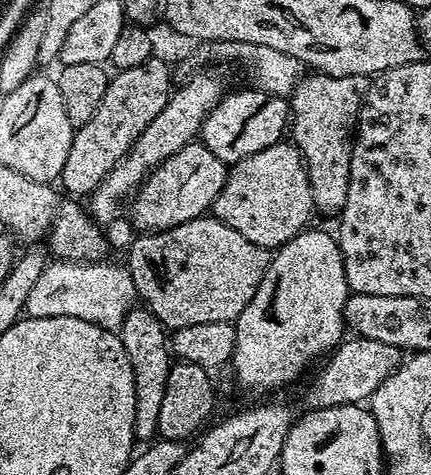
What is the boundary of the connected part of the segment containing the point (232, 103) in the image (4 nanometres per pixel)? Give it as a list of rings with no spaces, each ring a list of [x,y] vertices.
[[[254,87],[246,88],[238,93],[226,92],[201,121],[200,144],[205,145],[207,151],[211,151],[211,155],[215,155],[215,159],[219,159],[226,167],[232,167],[237,162],[255,155],[255,151],[263,151],[278,144],[291,125],[291,105],[284,96],[273,96]]]

